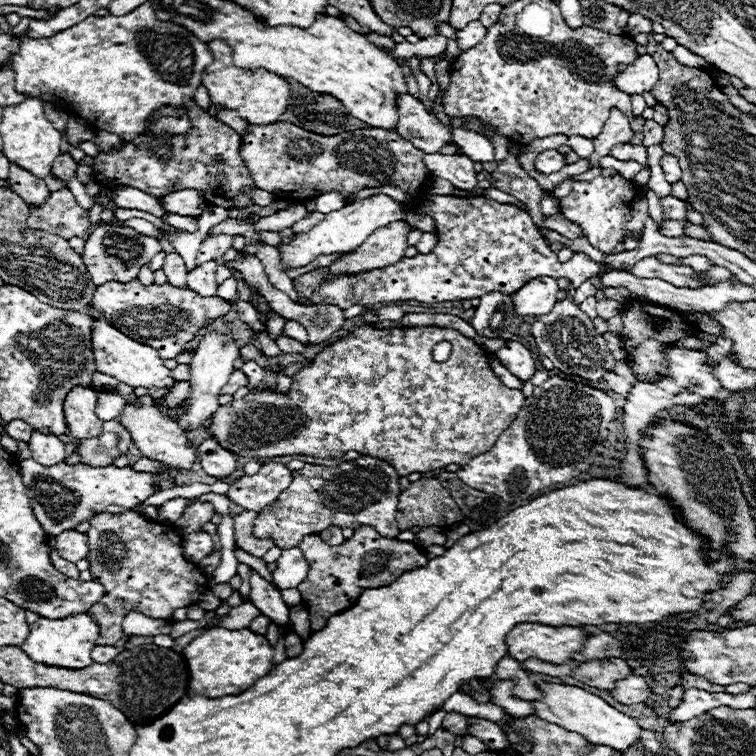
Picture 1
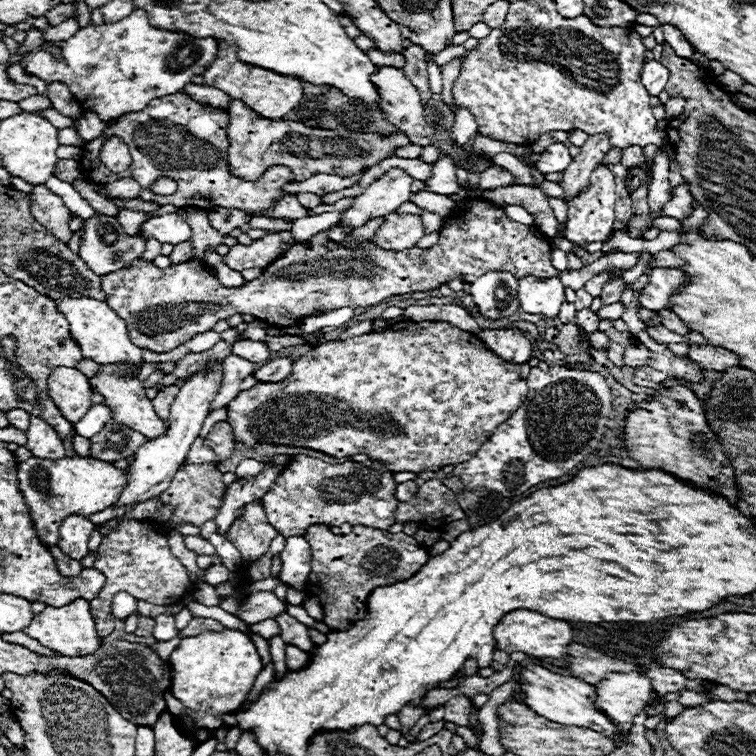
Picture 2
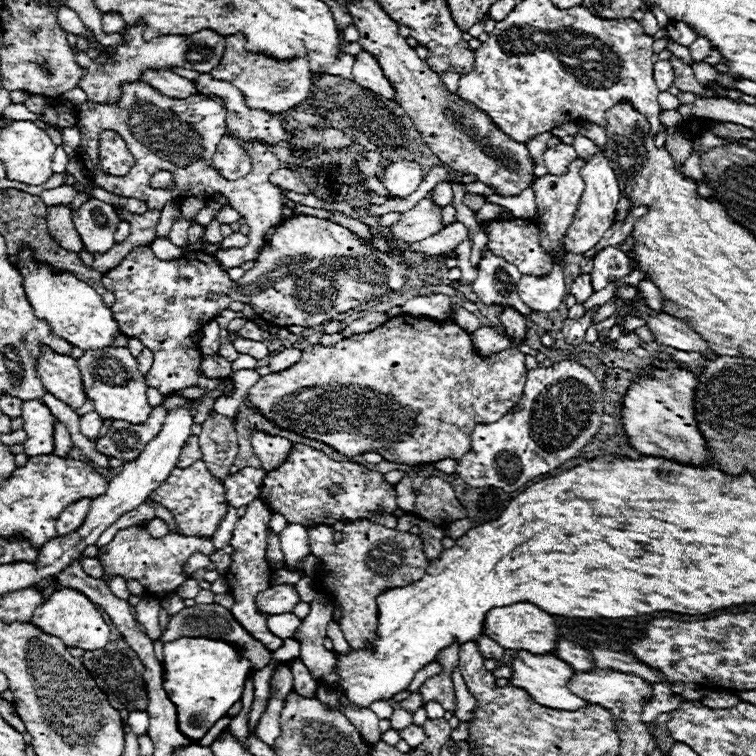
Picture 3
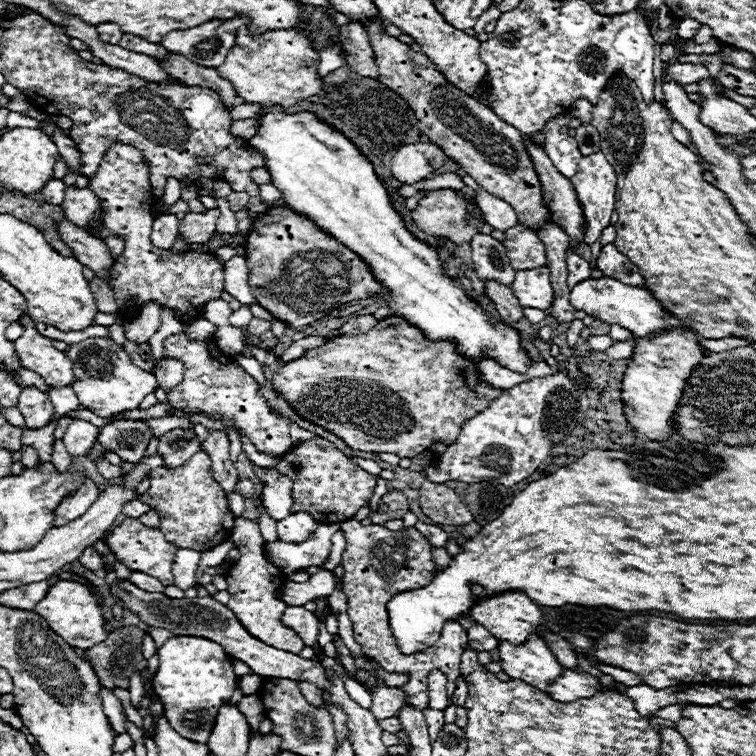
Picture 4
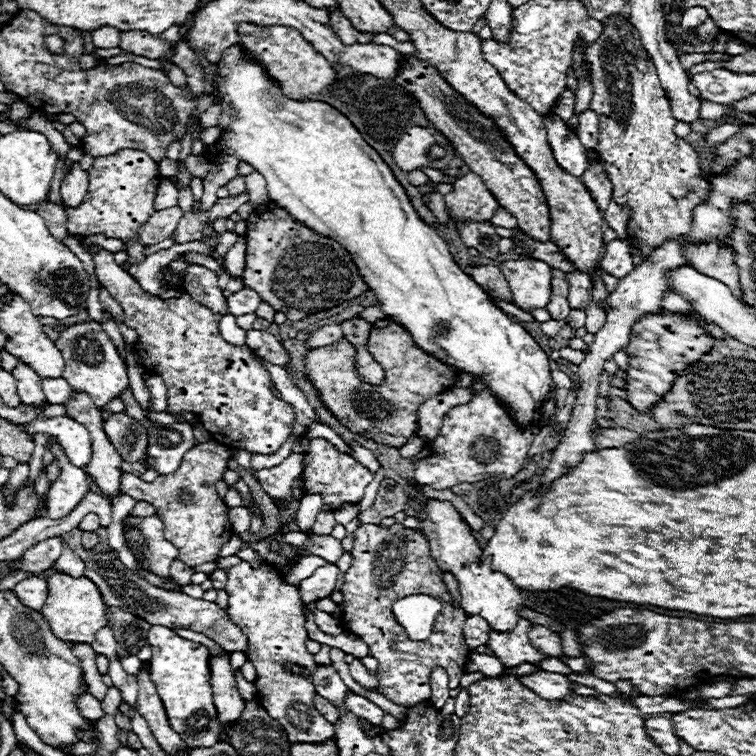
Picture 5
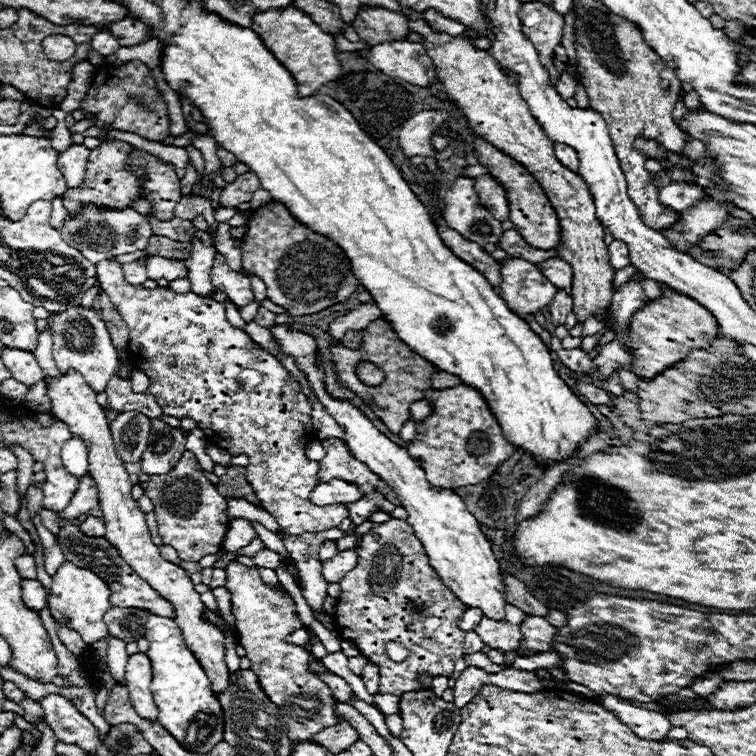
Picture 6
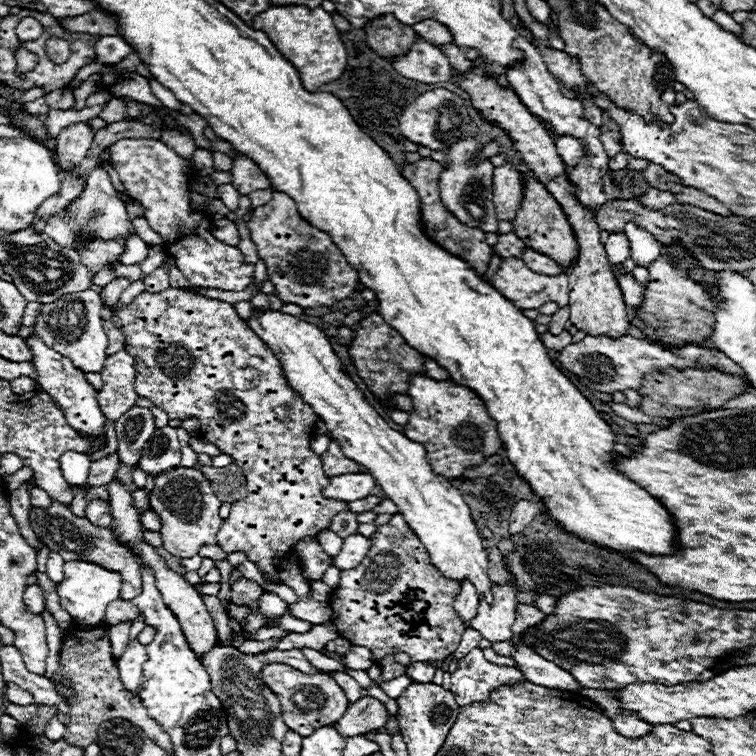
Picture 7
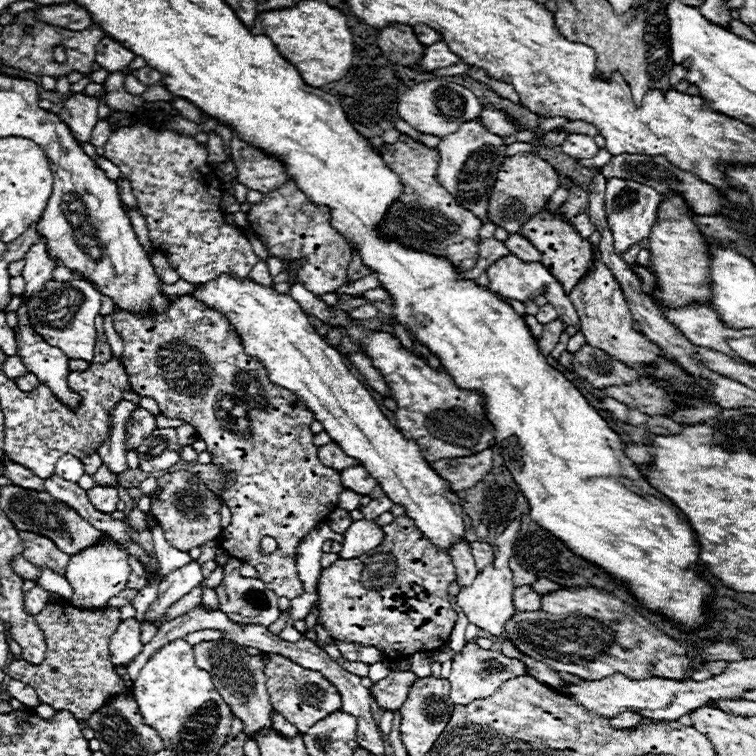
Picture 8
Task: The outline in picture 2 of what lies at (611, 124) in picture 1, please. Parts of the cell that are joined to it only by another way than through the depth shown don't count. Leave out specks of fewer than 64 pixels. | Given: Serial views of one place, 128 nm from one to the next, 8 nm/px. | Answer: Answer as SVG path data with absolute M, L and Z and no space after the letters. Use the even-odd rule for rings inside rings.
M590 136L586 140L586 144L582 146L582 152L572 160L572 164L568 166L568 170L564 170L564 178L558 182L564 190L562 200L570 200L574 198L580 190L584 190L588 186L588 178L592 174L592 170L604 160L606 152L610 150L610 142L608 136Z

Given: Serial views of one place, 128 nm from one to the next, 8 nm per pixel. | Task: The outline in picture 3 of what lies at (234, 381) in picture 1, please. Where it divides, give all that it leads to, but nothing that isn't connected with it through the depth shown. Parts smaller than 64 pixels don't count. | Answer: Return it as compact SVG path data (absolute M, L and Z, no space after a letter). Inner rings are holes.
M284 348L282 352L278 352L272 362L270 362L270 372L282 372L286 368L290 368L292 364L296 364L302 356L302 350L298 348Z

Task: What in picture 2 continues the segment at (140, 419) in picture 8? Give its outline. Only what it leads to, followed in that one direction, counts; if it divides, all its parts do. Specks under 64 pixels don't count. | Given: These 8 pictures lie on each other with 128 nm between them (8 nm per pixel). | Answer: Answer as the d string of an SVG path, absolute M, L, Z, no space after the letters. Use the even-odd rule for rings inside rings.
M166 386L166 388L162 388L162 390L158 392L158 396L152 400L154 410L156 410L156 416L158 416L160 420L166 420L166 418L168 418L170 404L172 404L172 400L176 398L176 394L178 394L178 386ZM108 422L96 438L90 438L90 454L92 458L100 458L104 462L116 462L120 458L132 458L136 450L146 442L146 436L140 432L118 424L118 422Z

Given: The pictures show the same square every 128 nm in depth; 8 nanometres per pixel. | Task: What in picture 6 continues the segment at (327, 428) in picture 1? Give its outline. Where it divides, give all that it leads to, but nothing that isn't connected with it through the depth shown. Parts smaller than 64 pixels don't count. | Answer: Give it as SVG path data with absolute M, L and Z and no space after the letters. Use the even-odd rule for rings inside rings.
M378 318L378 320L370 322L362 330L362 348L360 350L350 350L350 348L338 344L338 346L332 346L330 352L332 352L332 360L336 364L336 374L338 374L340 382L344 382L354 394L358 394L368 406L372 406L376 410L376 416L394 434L398 434L402 424L410 418L410 408L408 406L416 400L422 400L424 390L432 388L430 378L432 378L432 372L434 372L434 364L424 360L422 356L418 356L412 348L408 348L406 342L402 342L396 336L392 326L384 318ZM360 360L368 360L368 362L376 364L386 374L386 378L380 386L366 386L364 382L358 380L356 368L358 368Z

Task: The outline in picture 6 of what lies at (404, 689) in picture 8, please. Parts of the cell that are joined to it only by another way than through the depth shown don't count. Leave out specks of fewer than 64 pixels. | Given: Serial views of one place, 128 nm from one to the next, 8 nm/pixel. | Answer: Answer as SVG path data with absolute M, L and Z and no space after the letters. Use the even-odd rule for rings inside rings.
M340 720L338 724L334 724L330 728L324 728L320 734L314 734L312 736L312 740L324 742L324 746L328 746L328 750L334 750L334 754L346 750L358 738L360 738L358 732L346 720Z

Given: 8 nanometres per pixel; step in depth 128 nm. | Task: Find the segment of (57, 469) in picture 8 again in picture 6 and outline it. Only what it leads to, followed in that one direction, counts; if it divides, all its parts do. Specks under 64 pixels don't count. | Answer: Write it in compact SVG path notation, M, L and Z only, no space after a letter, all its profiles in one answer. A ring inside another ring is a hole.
M70 438L66 444L64 444L64 450L62 450L62 464L64 468L76 476L76 478L82 478L88 474L88 450L84 448L82 440L80 438Z

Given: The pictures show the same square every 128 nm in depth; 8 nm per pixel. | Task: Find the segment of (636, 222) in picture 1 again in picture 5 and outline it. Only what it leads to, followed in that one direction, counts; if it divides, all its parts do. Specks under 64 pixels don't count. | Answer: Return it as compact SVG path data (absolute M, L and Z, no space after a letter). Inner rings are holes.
M602 166L588 168L588 170L582 174L580 180L582 180L584 186L592 192L592 196L594 196L600 212L604 212L604 206L608 206L608 198L612 196L612 184L610 184L610 180L606 178Z

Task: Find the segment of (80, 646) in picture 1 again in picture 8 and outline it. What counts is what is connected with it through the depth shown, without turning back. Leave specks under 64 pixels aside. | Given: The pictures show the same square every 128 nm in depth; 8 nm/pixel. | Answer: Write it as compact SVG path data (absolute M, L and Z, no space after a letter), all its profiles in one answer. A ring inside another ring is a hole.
M102 534L100 542L94 546L84 548L82 552L74 554L66 566L66 580L74 588L74 596L70 604L92 610L92 608L104 608L106 602L116 596L120 590L126 588L128 576L130 576L130 566L128 566L128 548L126 544L118 544L114 538L108 534Z

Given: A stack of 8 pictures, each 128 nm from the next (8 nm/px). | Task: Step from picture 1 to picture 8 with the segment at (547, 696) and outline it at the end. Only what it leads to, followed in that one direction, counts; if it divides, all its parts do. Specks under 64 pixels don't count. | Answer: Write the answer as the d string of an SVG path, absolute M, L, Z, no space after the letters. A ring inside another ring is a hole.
M514 520L492 544L494 546L494 560L492 564L488 564L482 572L476 574L474 582L470 586L462 586L458 596L456 596L456 604L464 610L464 614L468 616L468 620L472 624L476 624L478 628L500 636L504 634L504 624L508 622L508 618L512 618L514 614L514 604L512 604L512 592L514 592L514 584L512 584L512 572L508 568L510 556L512 556L512 546L516 540L516 532L520 528L520 520Z

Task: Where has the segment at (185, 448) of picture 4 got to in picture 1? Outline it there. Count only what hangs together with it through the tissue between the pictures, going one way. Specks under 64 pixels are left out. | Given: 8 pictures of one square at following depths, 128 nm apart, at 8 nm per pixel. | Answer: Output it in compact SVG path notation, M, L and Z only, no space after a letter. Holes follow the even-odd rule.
M208 436L196 450L198 450L198 462L206 474L224 478L236 470L234 454L224 450L212 436Z

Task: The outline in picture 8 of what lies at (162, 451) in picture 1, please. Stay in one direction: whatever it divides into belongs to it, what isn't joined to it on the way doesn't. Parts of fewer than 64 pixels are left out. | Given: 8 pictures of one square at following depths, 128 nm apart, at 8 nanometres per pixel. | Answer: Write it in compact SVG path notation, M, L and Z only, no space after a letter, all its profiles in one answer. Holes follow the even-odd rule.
M50 280L44 284L44 290L36 292L32 298L26 300L30 324L48 344L60 348L68 358L80 358L90 362L94 356L94 318L100 310L100 296L102 294L86 280Z

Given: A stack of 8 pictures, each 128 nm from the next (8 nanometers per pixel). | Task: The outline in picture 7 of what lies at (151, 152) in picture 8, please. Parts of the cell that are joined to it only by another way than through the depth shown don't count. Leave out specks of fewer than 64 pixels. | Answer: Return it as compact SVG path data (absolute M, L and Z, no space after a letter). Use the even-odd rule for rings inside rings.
M154 138L118 140L110 146L110 156L126 194L144 206L144 216L150 228L164 238L164 244L166 238L174 238L164 250L176 260L176 266L192 286L212 286L222 290L244 290L244 286L248 286L254 266L244 262L240 248L216 240L210 230L208 214L192 208L188 176L194 168L192 160L178 156L170 146Z

